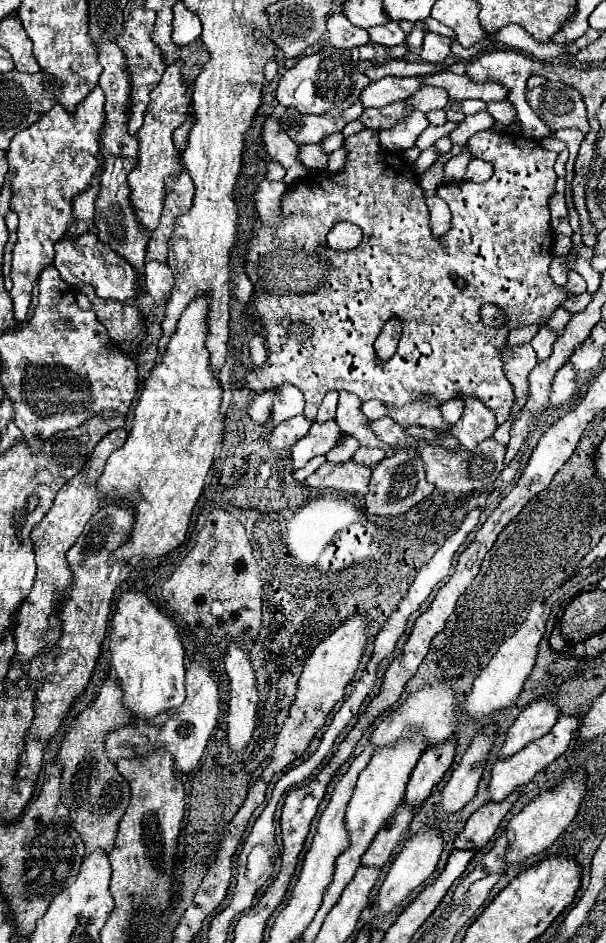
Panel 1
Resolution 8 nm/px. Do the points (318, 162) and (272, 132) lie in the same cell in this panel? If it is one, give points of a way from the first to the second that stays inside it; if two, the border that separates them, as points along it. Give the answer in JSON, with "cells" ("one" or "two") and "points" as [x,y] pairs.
{"cells":"two","points":[[300,145],[299,157],[300,160],[305,164],[306,169]]}

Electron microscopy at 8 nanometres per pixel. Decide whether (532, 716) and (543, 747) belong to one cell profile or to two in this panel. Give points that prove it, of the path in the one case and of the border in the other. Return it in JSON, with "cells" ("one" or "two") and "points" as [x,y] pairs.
{"cells":"two","points":[[497,760],[507,760],[514,754],[523,751],[534,740],[546,736],[556,725],[559,715]]}

